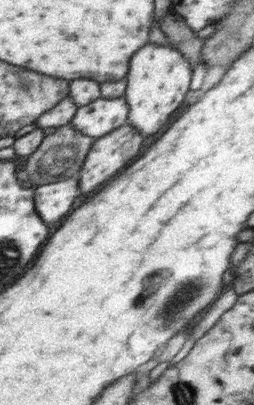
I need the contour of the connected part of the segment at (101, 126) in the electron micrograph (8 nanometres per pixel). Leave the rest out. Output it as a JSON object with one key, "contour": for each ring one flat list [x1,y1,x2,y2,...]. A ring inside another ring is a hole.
{"contour":[[101,96,98,100,79,107,71,123,76,130,97,139,128,124,130,113,131,106,125,96,111,99]]}

